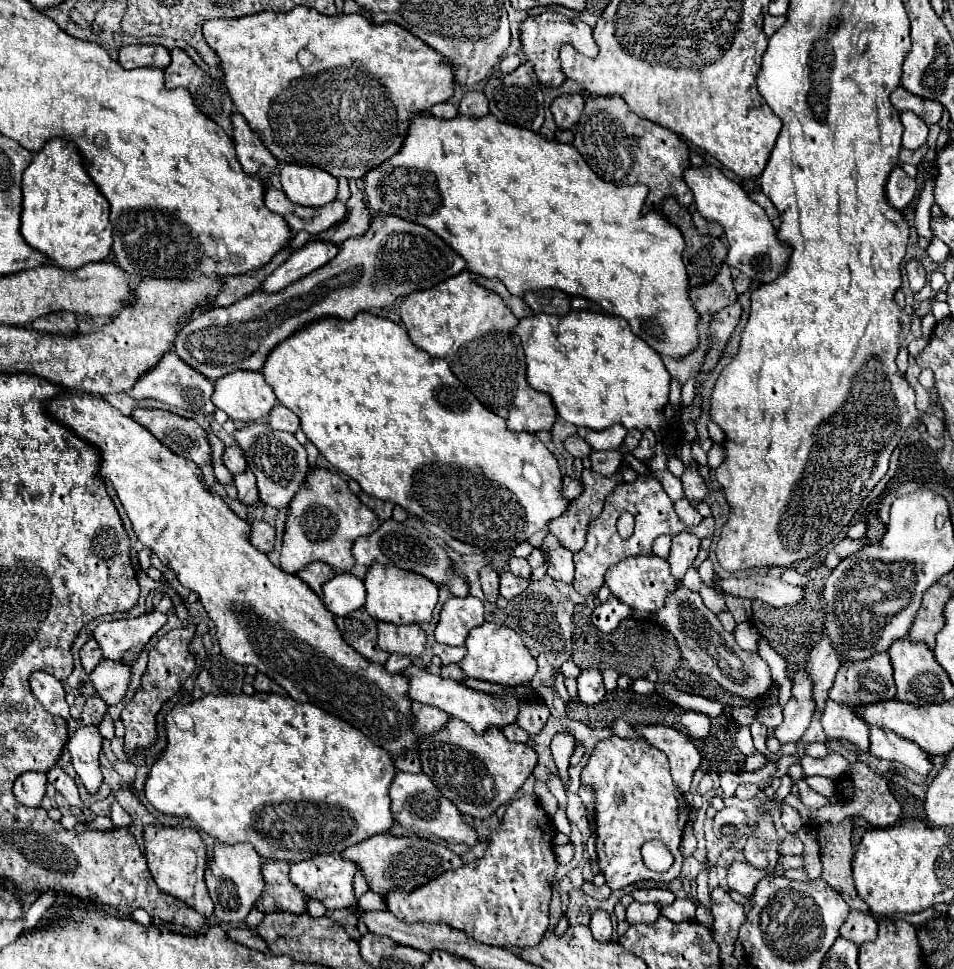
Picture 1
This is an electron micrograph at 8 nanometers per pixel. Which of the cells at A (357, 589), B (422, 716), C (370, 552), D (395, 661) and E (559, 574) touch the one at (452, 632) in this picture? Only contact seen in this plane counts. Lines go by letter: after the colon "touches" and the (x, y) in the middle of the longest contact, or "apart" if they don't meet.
A: apart
B: apart
C: touches (460, 596)
D: apart
E: apart

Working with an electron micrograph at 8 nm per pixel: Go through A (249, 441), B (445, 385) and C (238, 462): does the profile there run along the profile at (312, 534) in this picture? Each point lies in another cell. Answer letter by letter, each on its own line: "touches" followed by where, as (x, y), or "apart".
A: touches (298, 488)
B: touches (342, 474)
C: apart

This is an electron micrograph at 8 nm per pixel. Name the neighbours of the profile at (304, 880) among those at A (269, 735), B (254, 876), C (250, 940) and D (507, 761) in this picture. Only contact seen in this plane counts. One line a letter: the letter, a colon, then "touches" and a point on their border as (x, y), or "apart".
A: touches (313, 855)
B: apart
C: apart
D: apart

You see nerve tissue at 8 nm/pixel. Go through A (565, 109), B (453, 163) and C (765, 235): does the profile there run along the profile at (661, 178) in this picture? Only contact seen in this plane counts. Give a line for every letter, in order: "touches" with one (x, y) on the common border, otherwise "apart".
A: touches (580, 115)
B: touches (599, 175)
C: touches (688, 185)

